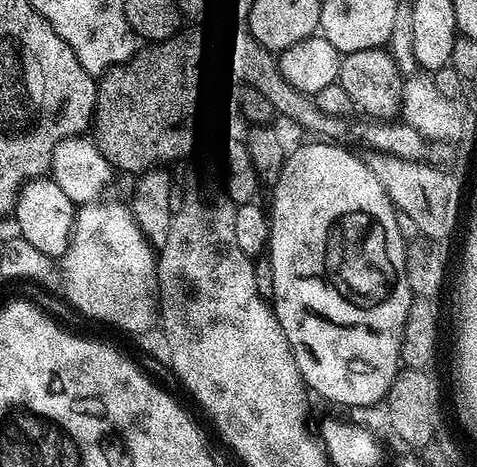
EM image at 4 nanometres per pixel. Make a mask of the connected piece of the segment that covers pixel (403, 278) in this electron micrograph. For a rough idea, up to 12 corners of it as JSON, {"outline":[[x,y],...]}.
{"outline":[[336,143],[273,191],[270,304],[309,390],[376,405],[414,300],[398,212]]}

